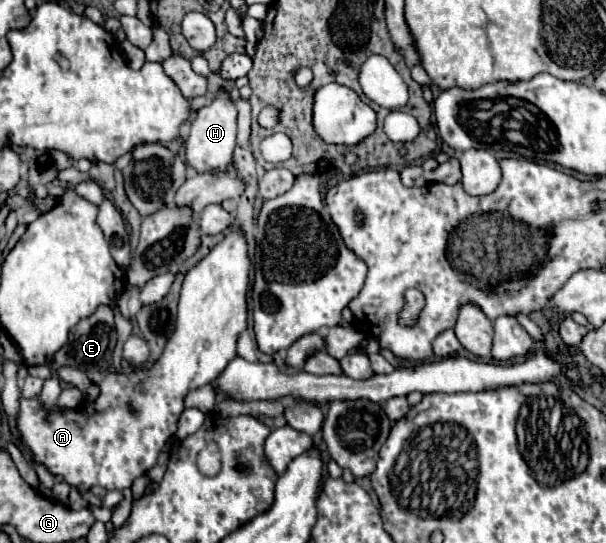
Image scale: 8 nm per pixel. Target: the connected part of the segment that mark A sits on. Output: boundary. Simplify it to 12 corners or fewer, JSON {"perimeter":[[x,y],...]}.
{"perimeter":[[232,232],[188,270],[152,366],[98,398],[20,398],[34,462],[80,492],[124,490],[176,434],[246,330]]}

